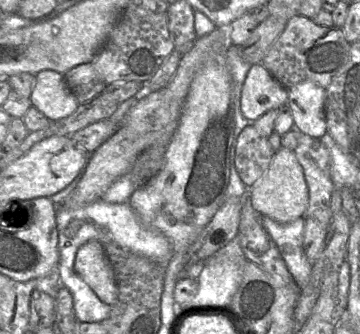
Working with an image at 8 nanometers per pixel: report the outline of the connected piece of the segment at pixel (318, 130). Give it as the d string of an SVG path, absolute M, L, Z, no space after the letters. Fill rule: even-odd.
M309 80L288 89L287 105L292 111L293 128L318 139L327 133L325 94L325 88Z

